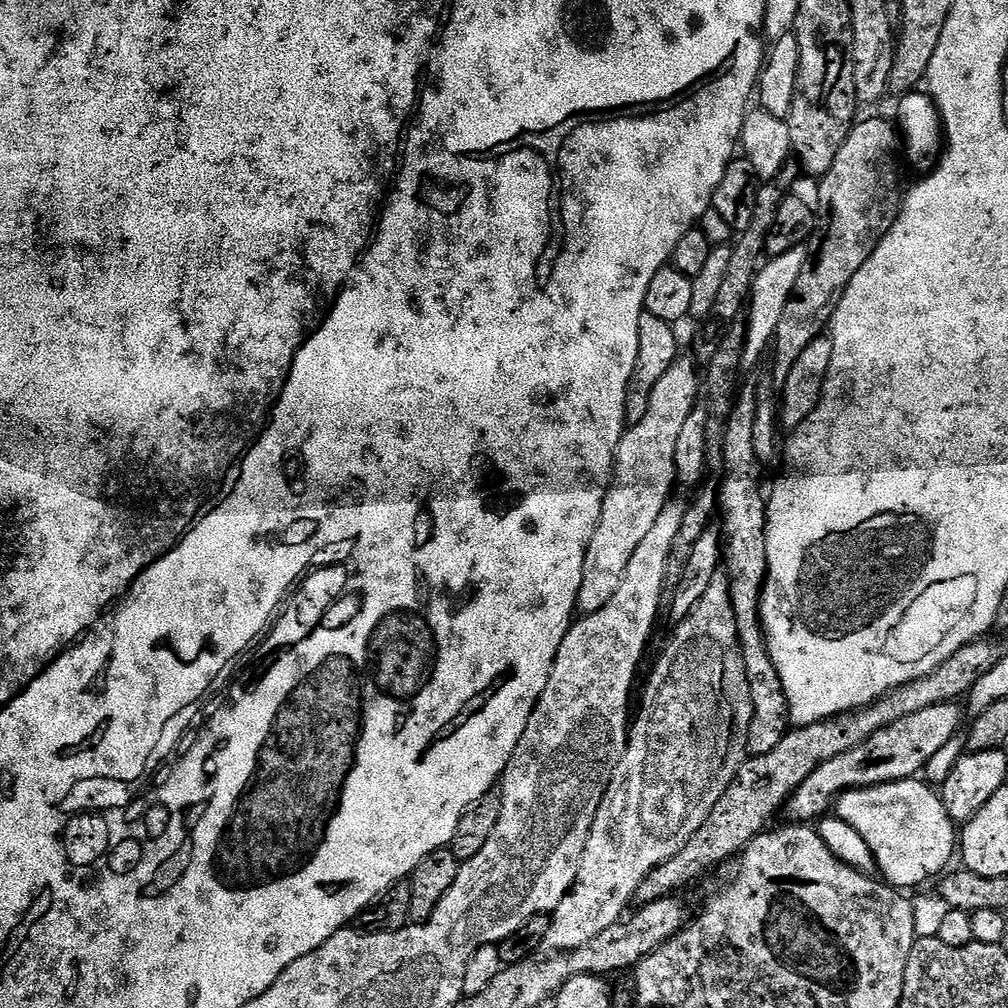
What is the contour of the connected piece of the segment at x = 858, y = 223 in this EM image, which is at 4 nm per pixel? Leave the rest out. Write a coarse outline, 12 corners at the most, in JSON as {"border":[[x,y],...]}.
{"border":[[857,119],[819,177],[774,337],[782,386],[902,203],[893,121]]}

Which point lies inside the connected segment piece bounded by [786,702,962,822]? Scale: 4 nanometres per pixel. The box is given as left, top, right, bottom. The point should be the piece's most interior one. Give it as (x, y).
(901, 752)

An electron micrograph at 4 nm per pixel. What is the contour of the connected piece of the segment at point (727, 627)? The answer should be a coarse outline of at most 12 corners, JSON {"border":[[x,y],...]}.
{"border":[[723,571],[648,676],[544,948],[629,911],[750,752]]}

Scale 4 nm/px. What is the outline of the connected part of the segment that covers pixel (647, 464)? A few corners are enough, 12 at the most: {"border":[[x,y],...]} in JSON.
{"border":[[677,359],[616,447],[586,550],[581,613],[618,594],[677,483],[678,433],[698,404]]}

